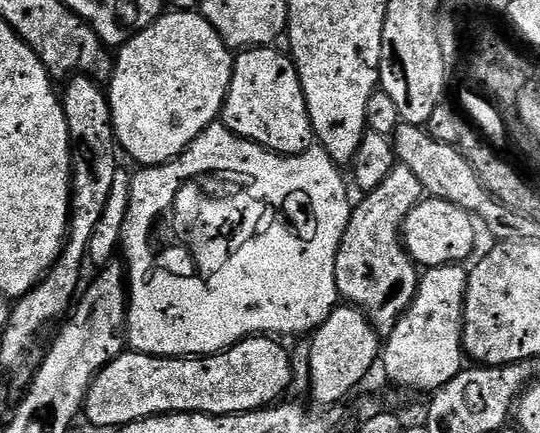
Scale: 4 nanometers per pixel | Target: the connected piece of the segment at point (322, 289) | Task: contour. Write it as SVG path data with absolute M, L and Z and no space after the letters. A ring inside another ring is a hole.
M221 122L206 128L174 160L135 171L120 247L123 253L126 251L124 263L128 273L126 330L129 347L149 356L193 358L223 352L225 348L252 336L298 338L313 333L340 304L336 286L336 254L350 221L352 199L338 172L341 172L339 165L321 147L311 147L309 152L301 152L298 156L282 156L228 131ZM216 166L238 166L238 172L252 174L260 186L268 184L272 198L282 198L280 202L274 200L274 204L272 200L268 202L268 228L274 228L272 232L280 234L258 234L258 238L238 254L238 258L228 266L222 266L218 276L212 276L212 290L208 290L200 284L200 276L206 276L206 270L202 270L196 252L192 250L192 242L178 232L178 224L182 224L180 214L158 212L172 200L176 188L180 188L186 178L206 172L206 168L208 174L214 176Z

